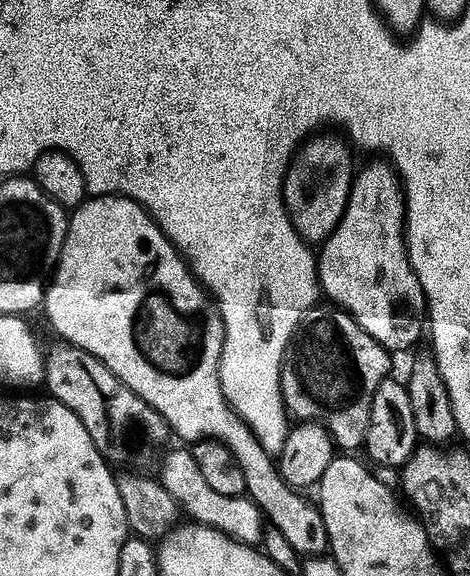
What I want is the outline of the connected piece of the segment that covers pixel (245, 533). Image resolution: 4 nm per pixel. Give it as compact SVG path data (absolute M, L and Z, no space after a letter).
M190 449L175 450L168 454L163 466L163 474L159 476L165 490L178 502L180 509L185 512L194 523L207 525L227 533L242 544L258 547L263 538L265 527L264 513L253 500L247 496L227 496L218 494L204 479L199 466Z

